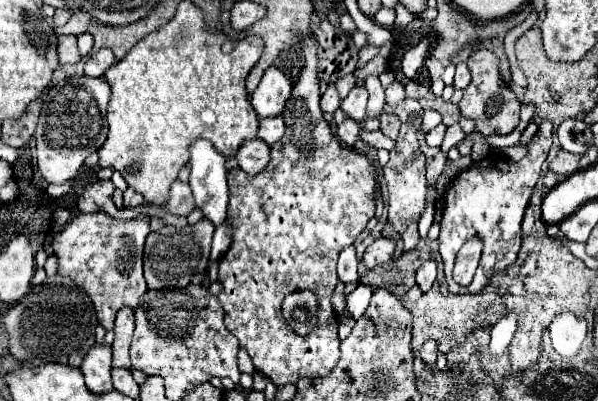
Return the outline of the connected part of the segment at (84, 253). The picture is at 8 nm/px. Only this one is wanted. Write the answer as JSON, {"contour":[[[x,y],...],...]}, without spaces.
{"contour":[[[102,211],[78,213],[60,233],[54,235],[52,253],[58,257],[58,275],[70,277],[82,287],[96,309],[100,325],[110,331],[118,309],[138,309],[140,297],[148,291],[142,275],[142,251],[144,239],[150,233],[148,217],[140,215],[130,221],[114,219]]]}

